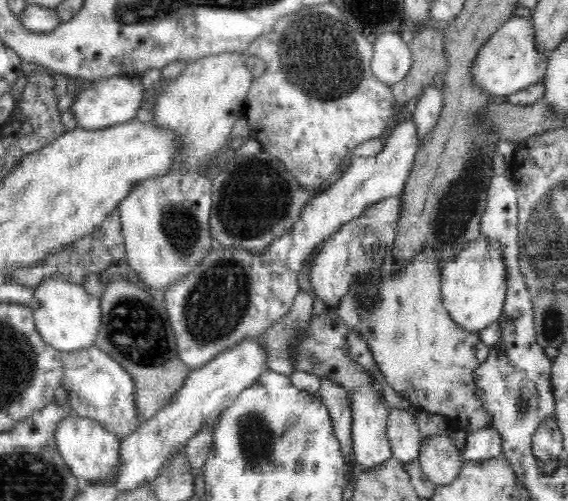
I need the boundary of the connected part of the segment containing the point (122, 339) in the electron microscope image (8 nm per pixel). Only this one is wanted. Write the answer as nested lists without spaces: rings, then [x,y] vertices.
[[[116,281],[110,283],[101,294],[102,323],[99,327],[98,337],[94,342],[94,346],[99,347],[102,351],[108,352],[124,370],[132,376],[134,380],[134,396],[136,396],[136,410],[138,410],[138,418],[142,420],[150,419],[162,411],[177,391],[184,385],[185,379],[188,377],[189,371],[186,364],[180,362],[178,357],[178,349],[176,349],[176,337],[174,331],[170,327],[168,315],[162,302],[156,301],[149,290],[140,289],[138,285],[130,283],[130,281]]]

